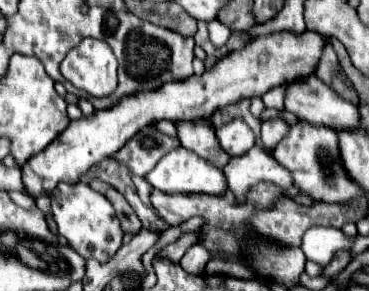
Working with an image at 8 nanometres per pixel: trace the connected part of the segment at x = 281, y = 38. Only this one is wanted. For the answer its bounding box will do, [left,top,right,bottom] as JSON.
[23,30,327,196]

